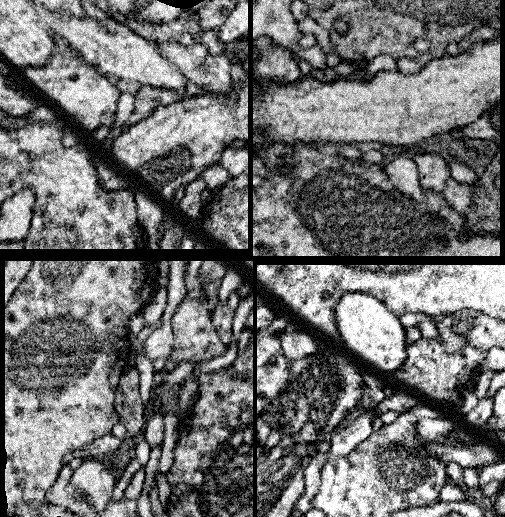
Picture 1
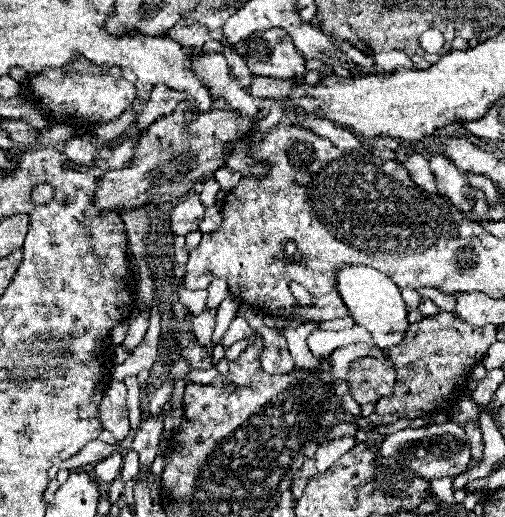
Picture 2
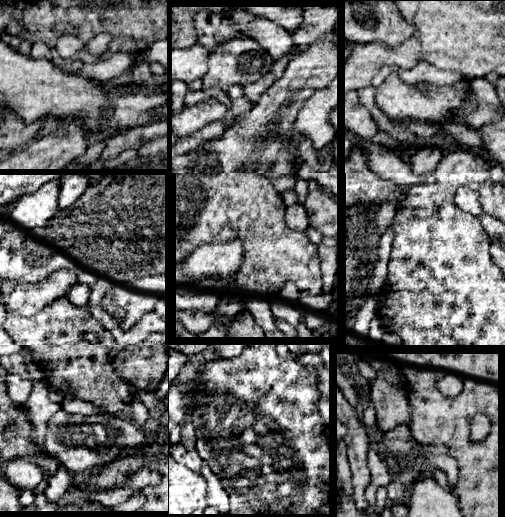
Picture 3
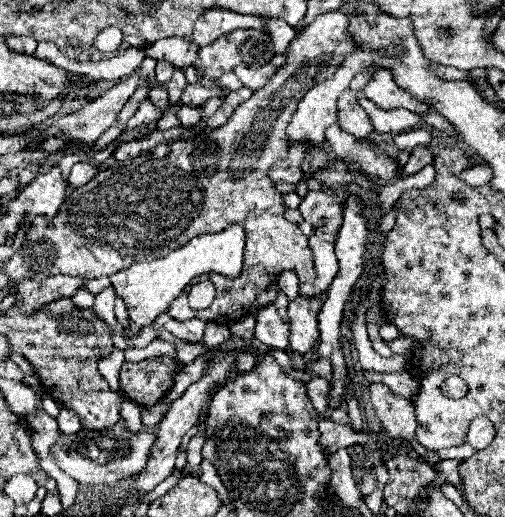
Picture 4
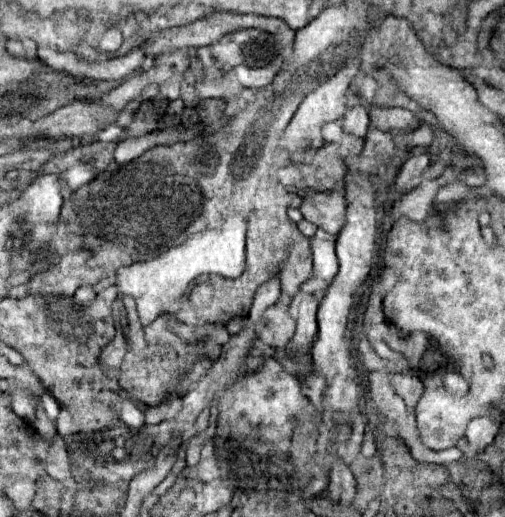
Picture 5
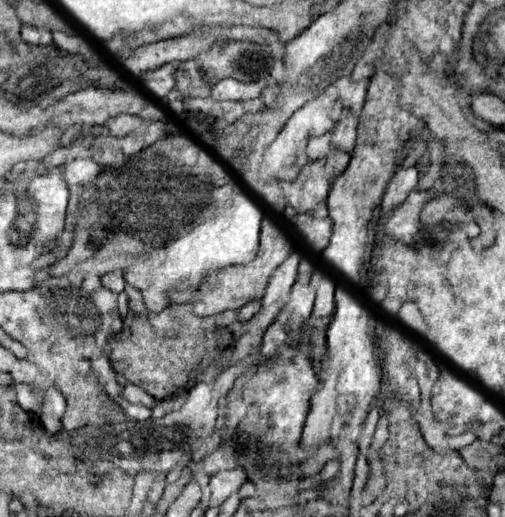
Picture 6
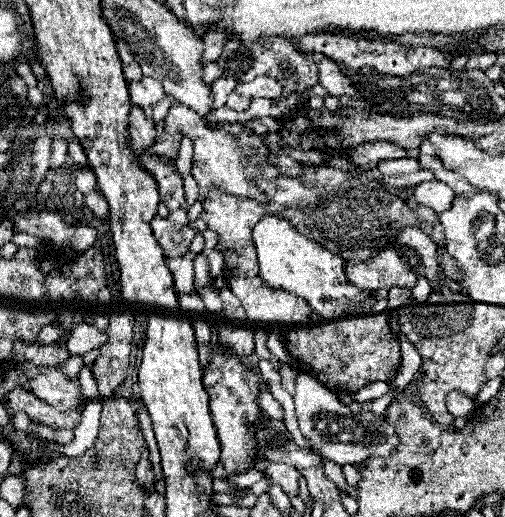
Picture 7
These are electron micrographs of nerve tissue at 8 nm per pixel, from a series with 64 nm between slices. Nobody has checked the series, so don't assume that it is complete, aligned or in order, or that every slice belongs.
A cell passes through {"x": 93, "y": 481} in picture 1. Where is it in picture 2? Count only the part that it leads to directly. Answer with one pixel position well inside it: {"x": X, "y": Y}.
{"x": 76, "y": 503}

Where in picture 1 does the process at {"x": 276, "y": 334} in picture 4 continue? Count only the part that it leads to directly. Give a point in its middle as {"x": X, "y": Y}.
{"x": 261, "y": 319}

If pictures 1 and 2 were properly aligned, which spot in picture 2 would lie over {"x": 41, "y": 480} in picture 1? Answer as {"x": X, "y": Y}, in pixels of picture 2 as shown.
{"x": 29, "y": 488}

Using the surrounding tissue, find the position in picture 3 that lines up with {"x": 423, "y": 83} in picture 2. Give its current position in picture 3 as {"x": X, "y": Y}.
{"x": 75, "y": 88}

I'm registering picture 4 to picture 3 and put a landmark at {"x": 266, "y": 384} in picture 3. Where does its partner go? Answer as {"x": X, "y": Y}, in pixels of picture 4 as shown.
{"x": 269, "y": 402}

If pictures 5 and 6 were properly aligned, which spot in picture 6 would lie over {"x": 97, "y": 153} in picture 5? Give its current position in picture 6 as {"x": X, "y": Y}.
{"x": 106, "y": 143}

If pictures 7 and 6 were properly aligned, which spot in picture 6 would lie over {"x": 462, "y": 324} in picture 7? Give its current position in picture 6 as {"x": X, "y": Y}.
{"x": 48, "y": 325}

